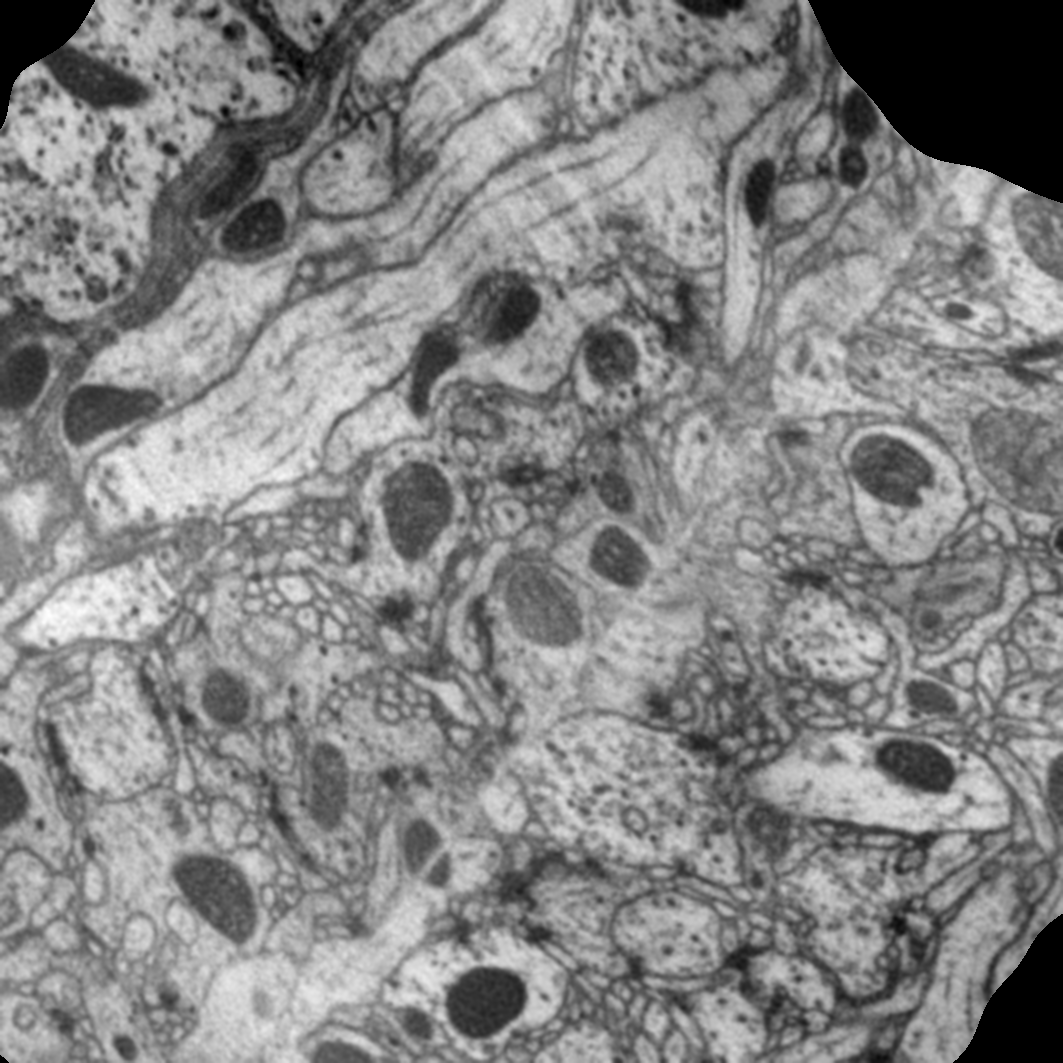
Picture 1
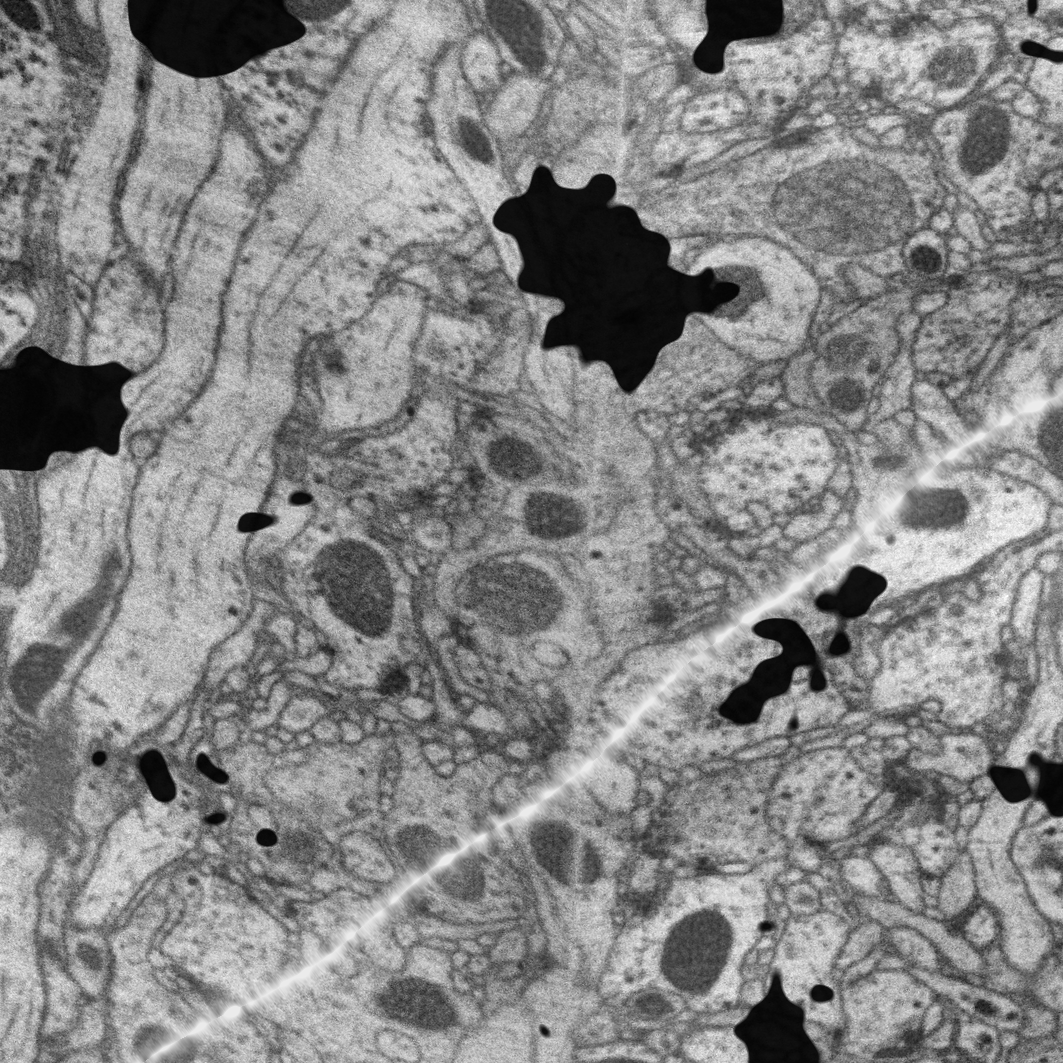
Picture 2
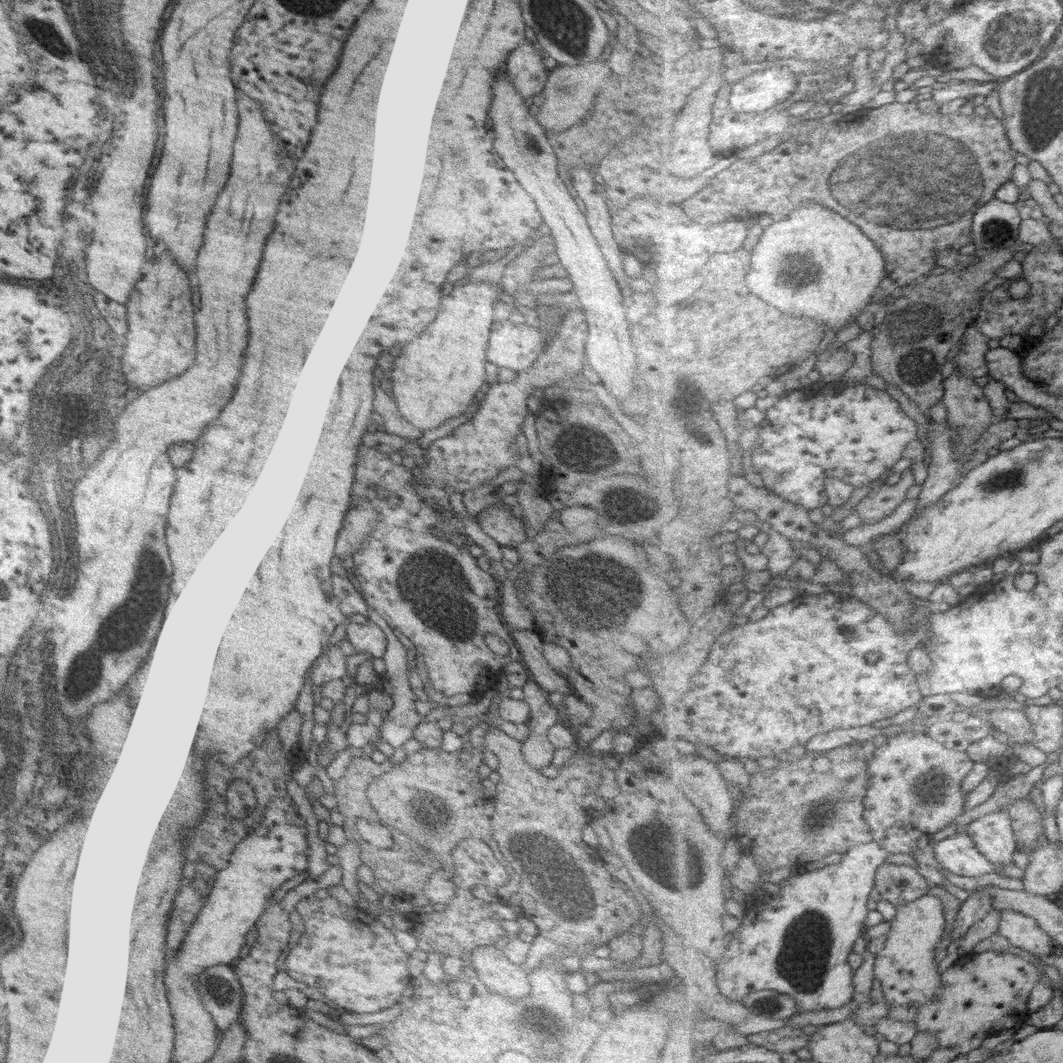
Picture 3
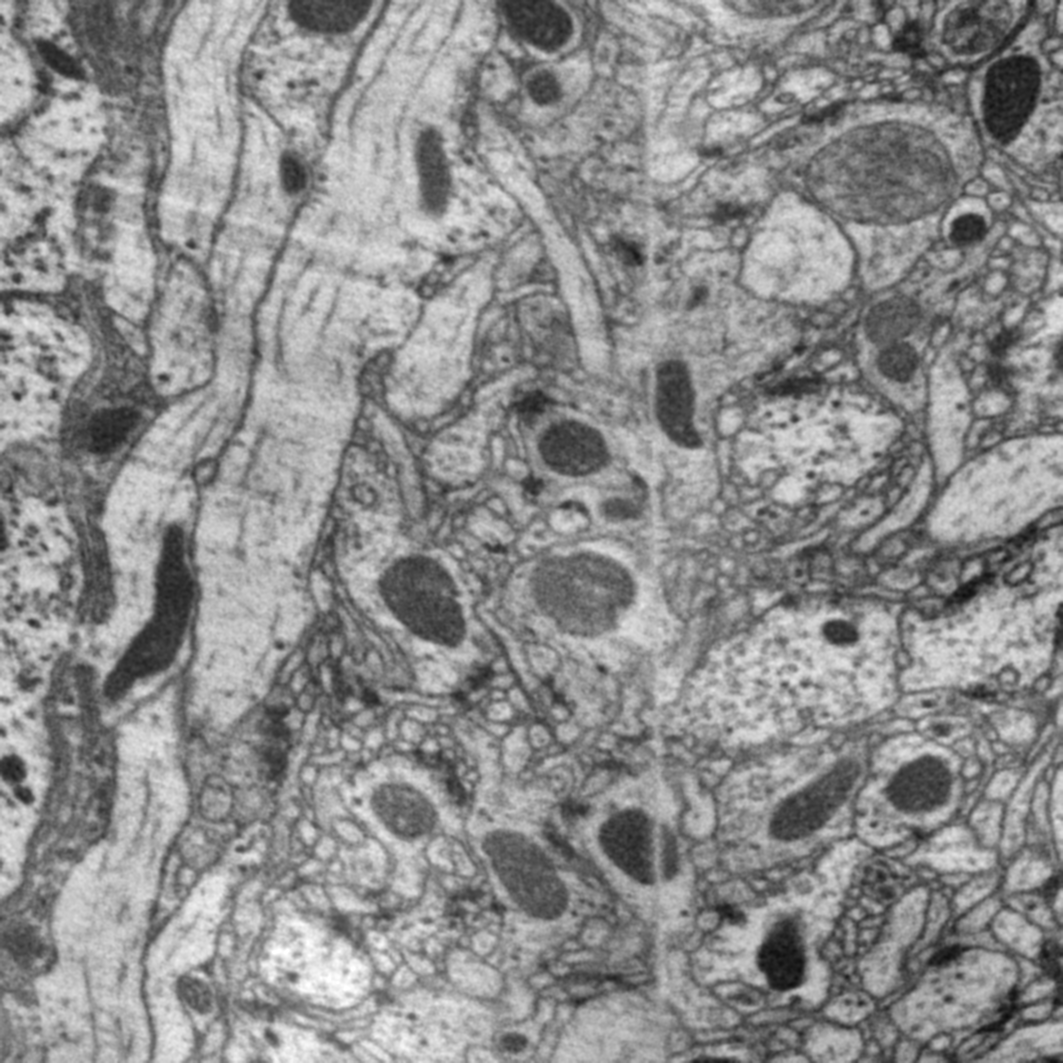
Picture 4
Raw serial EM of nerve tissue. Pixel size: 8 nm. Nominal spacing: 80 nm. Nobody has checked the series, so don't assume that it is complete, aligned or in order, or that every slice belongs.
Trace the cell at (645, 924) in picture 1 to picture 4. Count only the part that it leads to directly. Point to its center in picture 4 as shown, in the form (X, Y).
(917, 785)

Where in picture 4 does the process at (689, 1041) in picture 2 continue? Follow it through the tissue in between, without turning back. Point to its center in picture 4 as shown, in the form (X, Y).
(828, 1043)

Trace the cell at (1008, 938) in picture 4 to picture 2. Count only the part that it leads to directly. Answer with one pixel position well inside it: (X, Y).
(917, 950)

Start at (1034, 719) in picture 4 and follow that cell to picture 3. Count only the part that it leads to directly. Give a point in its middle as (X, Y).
(1015, 723)

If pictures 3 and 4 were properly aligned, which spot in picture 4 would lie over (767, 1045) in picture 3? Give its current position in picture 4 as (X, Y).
(742, 1038)

